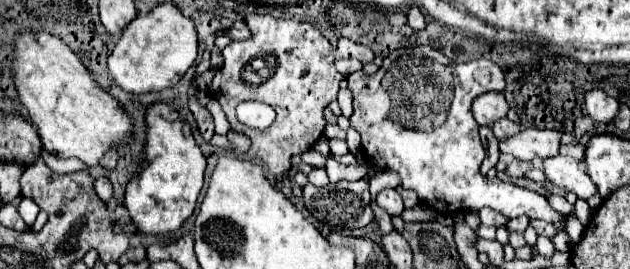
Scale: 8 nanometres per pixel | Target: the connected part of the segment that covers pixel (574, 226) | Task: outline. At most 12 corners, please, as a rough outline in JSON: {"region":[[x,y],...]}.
{"region":[[575,212],[565,220],[565,232],[573,242],[583,236],[585,226]]}

